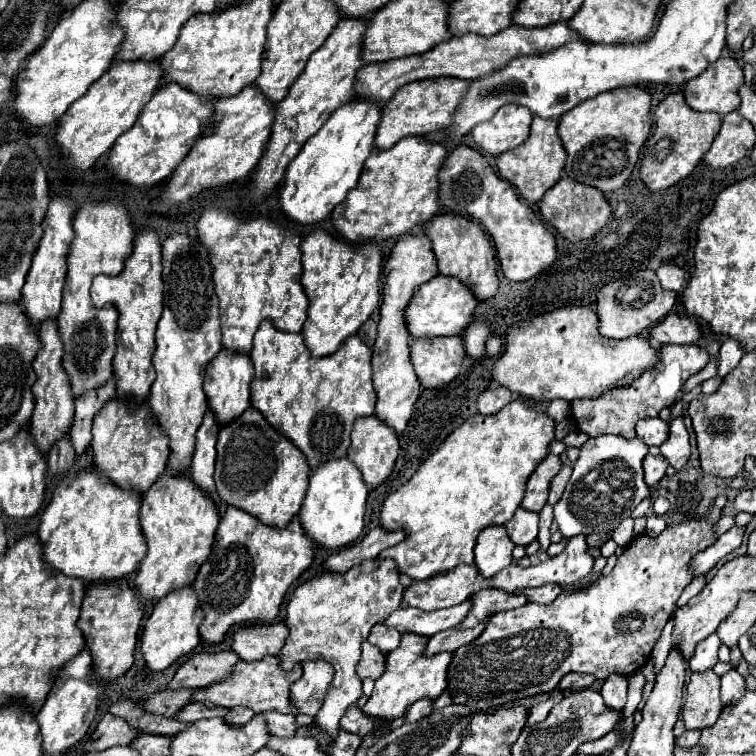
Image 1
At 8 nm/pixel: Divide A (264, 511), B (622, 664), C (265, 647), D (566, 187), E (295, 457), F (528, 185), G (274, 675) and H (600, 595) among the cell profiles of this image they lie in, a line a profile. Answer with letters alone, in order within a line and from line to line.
A E
B H
C
D
F
G

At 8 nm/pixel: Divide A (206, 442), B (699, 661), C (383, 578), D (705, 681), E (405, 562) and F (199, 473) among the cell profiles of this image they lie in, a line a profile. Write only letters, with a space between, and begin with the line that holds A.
A F
B
C
D
E

